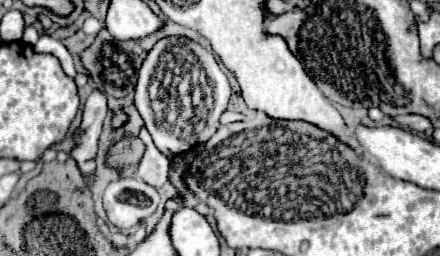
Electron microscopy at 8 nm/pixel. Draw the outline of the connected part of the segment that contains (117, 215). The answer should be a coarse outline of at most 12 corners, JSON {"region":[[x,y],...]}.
{"region":[[141,179],[111,181],[103,193],[109,221],[127,229],[159,205]]}

